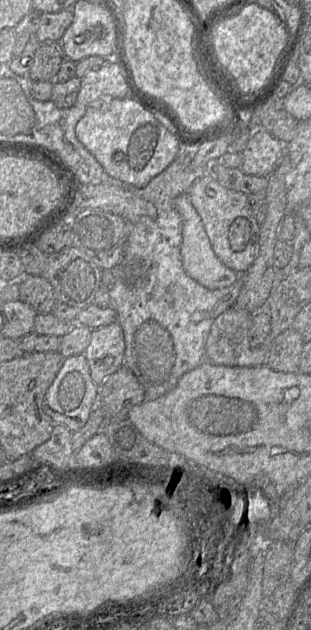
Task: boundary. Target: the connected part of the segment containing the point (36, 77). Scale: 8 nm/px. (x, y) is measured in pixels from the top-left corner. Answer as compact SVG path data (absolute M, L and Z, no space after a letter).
M59 41L40 42L29 71L29 78L35 81L54 81L64 58L64 51Z

